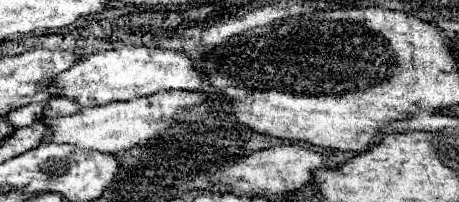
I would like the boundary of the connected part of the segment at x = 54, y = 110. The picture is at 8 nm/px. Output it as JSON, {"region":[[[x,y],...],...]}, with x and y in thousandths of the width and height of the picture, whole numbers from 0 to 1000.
{"region":[[[118,480],[102,510],[94,569],[102,584],[135,579],[157,569],[176,540],[179,525],[144,480]]]}

